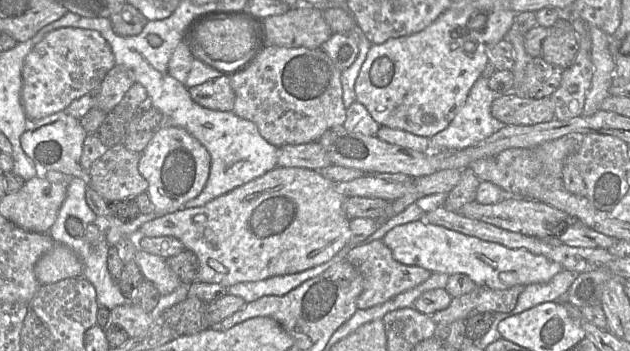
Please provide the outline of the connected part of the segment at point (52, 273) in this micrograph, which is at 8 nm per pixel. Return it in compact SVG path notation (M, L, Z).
M58 243L42 255L34 266L34 274L42 285L79 277L82 270L83 264L77 255L69 247Z

